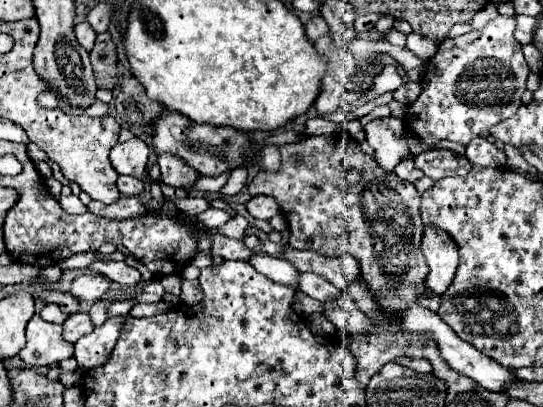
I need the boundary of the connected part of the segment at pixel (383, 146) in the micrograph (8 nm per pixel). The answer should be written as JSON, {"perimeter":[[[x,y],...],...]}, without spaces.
{"perimeter":[[[371,122],[365,126],[365,138],[369,146],[373,146],[375,160],[383,170],[393,172],[401,160],[411,156],[409,144],[403,136],[405,136],[403,124]]]}

